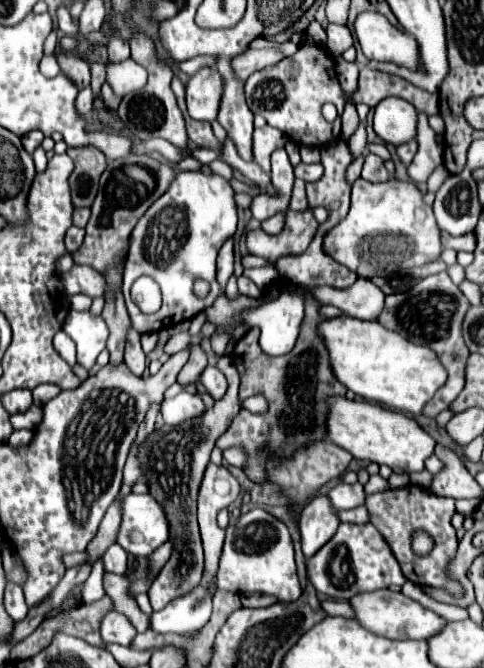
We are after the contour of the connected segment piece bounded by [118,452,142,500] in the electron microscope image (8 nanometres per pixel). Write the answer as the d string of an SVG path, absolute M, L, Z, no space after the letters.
M134 452L134 454L130 454L128 460L126 460L126 466L124 466L124 482L122 482L122 490L120 490L118 500L120 500L122 496L130 494L130 488L132 488L132 484L134 484L138 478L142 478L142 468L140 468L140 464L138 464L138 460L136 460L136 452Z

